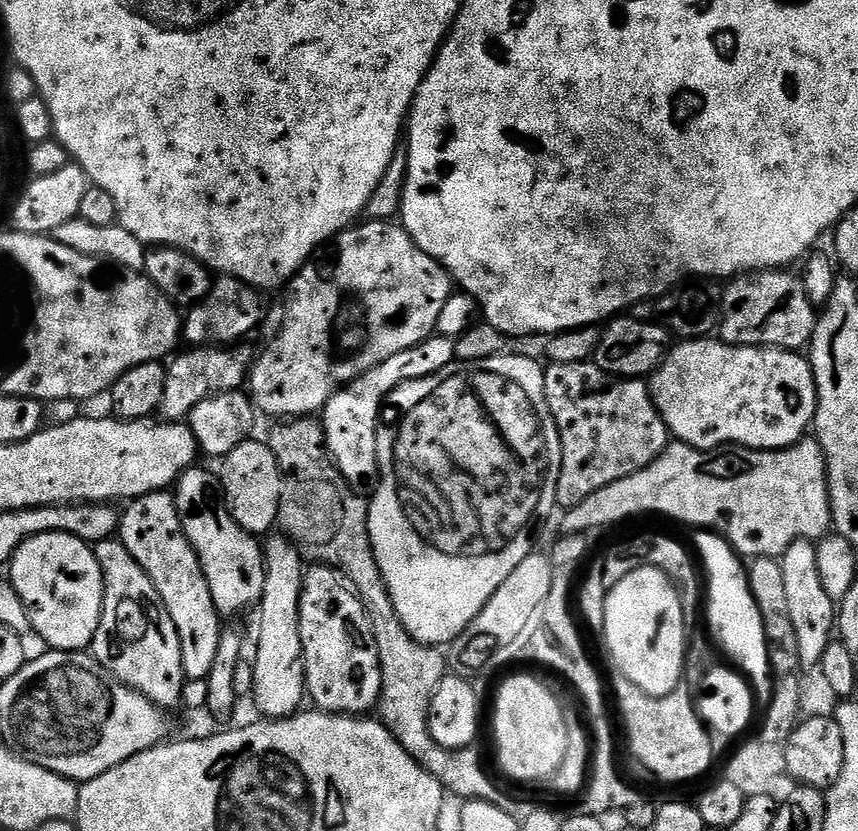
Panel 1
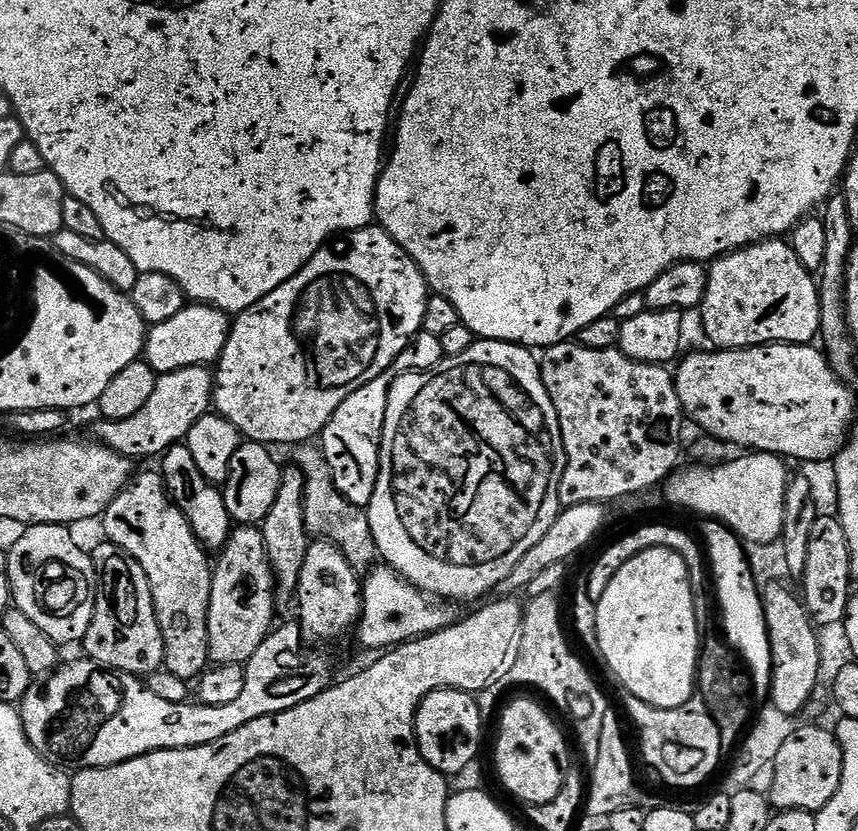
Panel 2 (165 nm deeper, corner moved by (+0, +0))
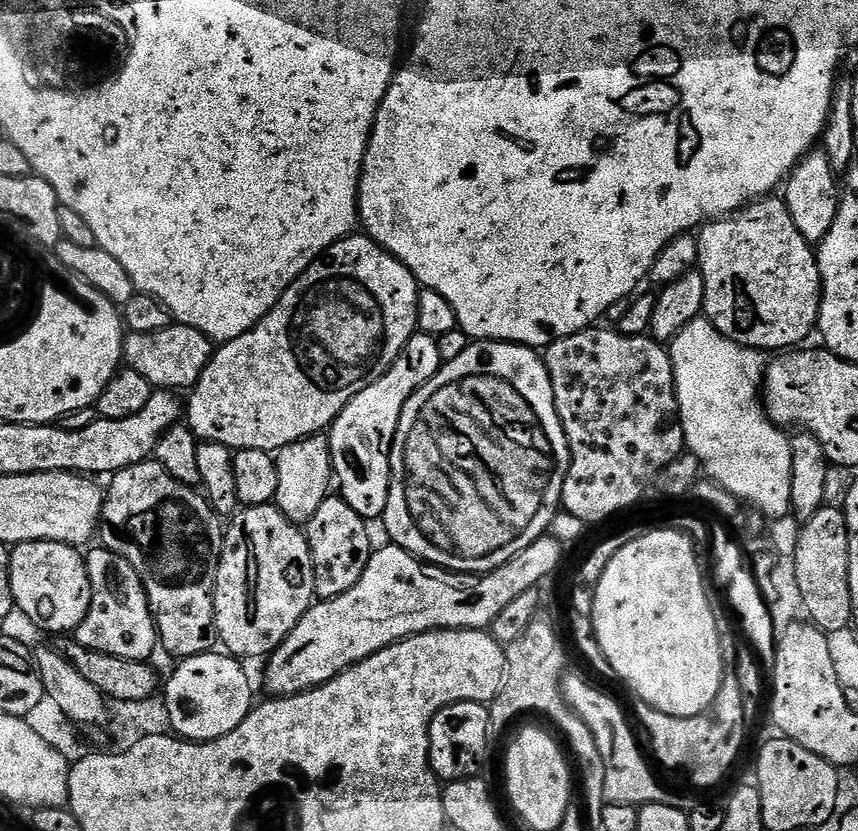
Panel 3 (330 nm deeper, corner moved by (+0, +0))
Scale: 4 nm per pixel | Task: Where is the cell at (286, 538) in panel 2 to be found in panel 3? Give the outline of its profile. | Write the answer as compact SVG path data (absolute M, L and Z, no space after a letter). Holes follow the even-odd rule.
M317 434L294 442L275 453L274 459L278 470L275 505L291 524L307 525L308 520L314 518L318 506L322 506L322 502L330 495L331 488L328 487L333 487L334 484L332 451L328 445L327 435Z

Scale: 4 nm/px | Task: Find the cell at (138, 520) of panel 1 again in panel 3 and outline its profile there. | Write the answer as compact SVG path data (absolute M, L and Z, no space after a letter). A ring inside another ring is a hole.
M149 458L141 464L123 468L111 480L112 485L104 492L98 540L103 547L126 558L139 574L148 595L152 620L156 623L158 642L177 661L213 651L217 639L214 594L226 531L221 517L193 485L178 482L178 478L171 476L155 459Z

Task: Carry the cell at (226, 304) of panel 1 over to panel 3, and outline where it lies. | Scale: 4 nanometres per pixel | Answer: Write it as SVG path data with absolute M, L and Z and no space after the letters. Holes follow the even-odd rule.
M173 323L172 327L154 334L131 333L124 342L123 359L127 367L146 377L153 389L188 390L200 381L201 374L212 361L213 351L213 341L206 334L185 324Z

